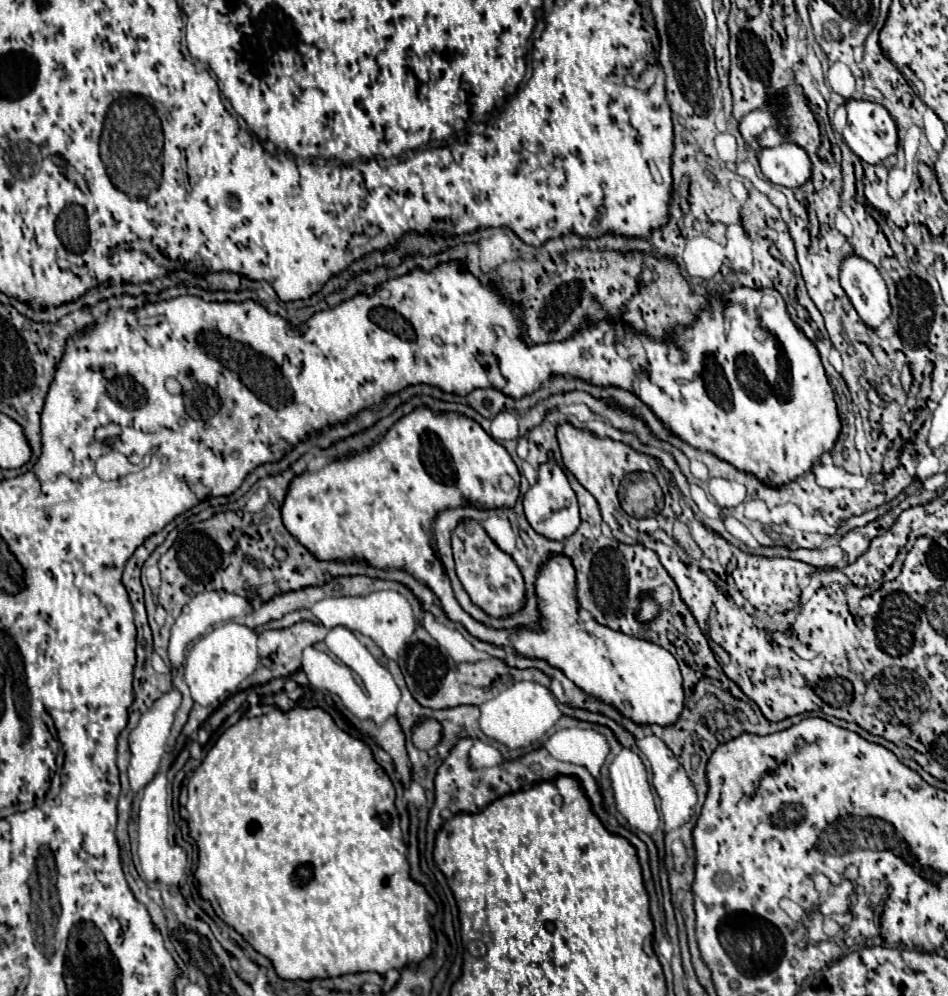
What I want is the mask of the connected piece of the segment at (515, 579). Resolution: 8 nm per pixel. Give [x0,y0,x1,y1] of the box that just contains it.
[452,519,524,617]

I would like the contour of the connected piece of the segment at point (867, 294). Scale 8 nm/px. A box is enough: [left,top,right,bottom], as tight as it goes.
[840,255,890,329]

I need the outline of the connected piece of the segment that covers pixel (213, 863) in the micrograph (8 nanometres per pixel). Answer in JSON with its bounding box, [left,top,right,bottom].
[188,707,434,979]

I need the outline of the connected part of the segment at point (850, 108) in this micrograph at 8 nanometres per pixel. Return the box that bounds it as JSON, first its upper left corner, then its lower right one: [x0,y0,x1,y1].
[842,99,898,165]

